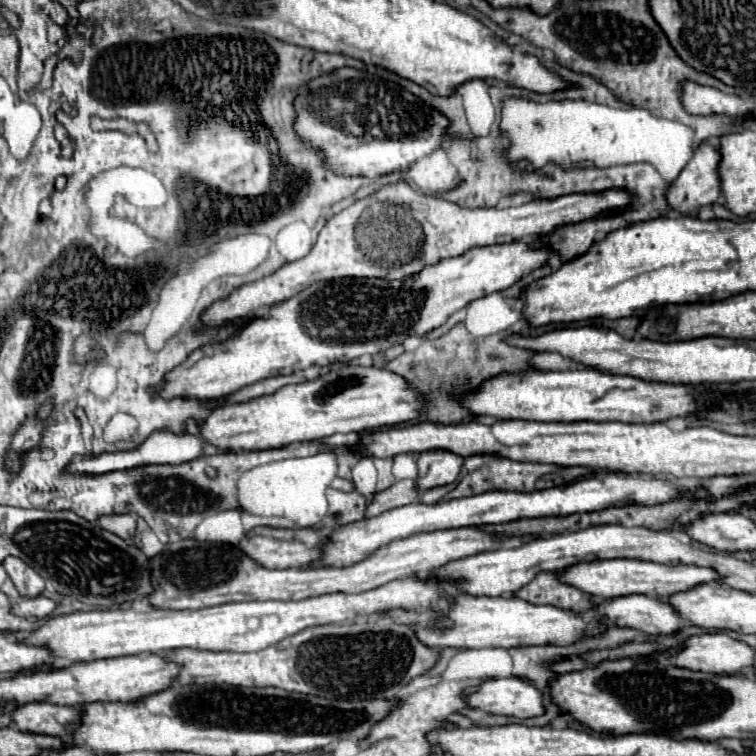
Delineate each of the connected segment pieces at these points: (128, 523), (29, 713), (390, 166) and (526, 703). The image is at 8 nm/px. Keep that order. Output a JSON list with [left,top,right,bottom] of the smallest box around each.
[[98,514,136,540],[12,702,78,736],[294,66,452,178],[466,678,542,718]]

